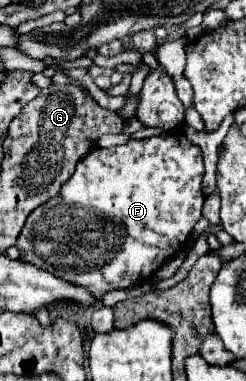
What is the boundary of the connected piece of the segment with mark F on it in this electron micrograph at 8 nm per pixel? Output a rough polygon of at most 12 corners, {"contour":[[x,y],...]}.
{"contour":[[182,133],[96,147],[18,235],[96,299],[202,215]]}

